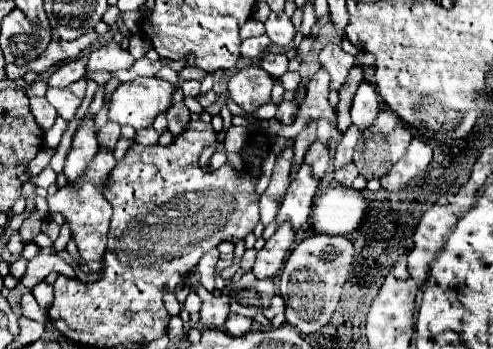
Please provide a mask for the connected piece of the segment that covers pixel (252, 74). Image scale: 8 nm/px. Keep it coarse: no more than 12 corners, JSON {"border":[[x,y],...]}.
{"border":[[252,64],[230,76],[228,94],[246,112],[270,102],[274,78]]}

